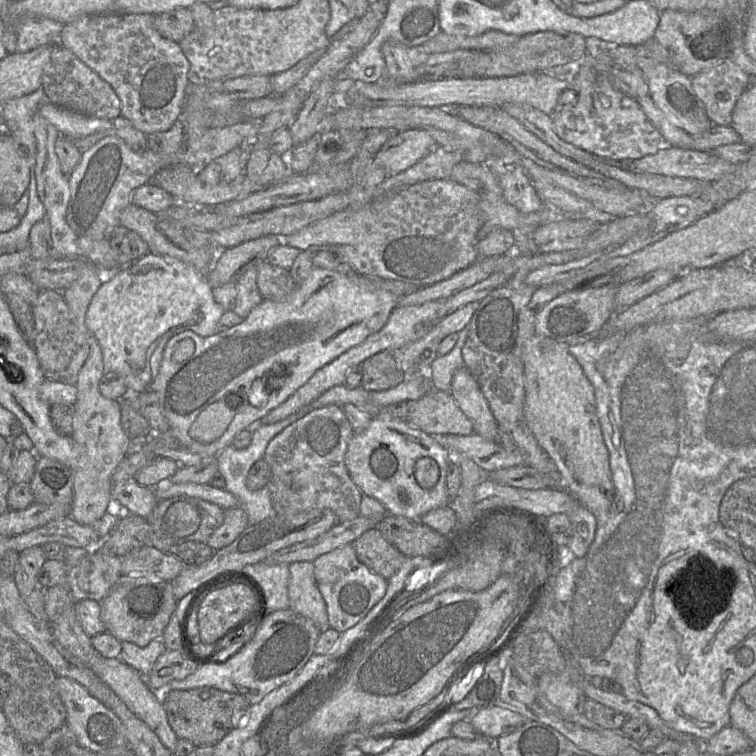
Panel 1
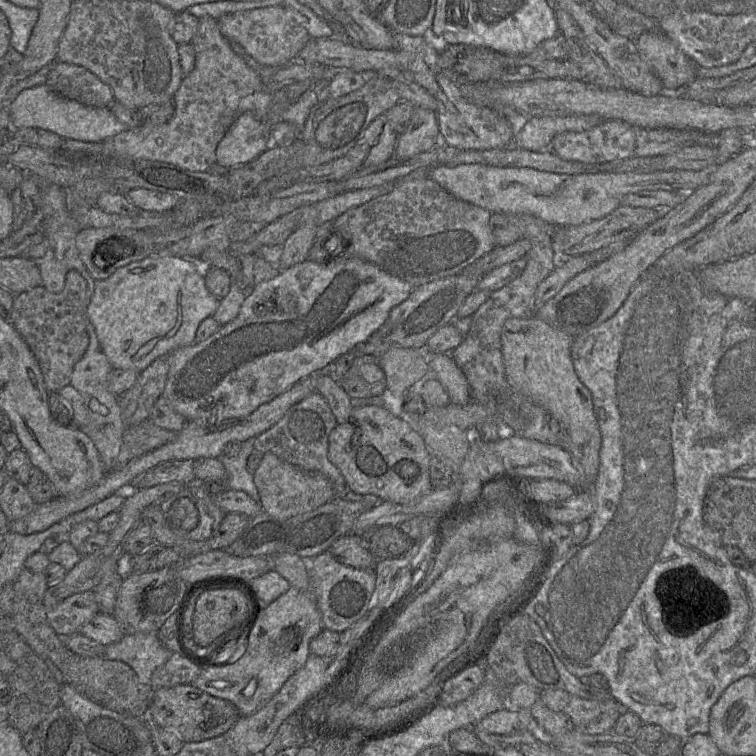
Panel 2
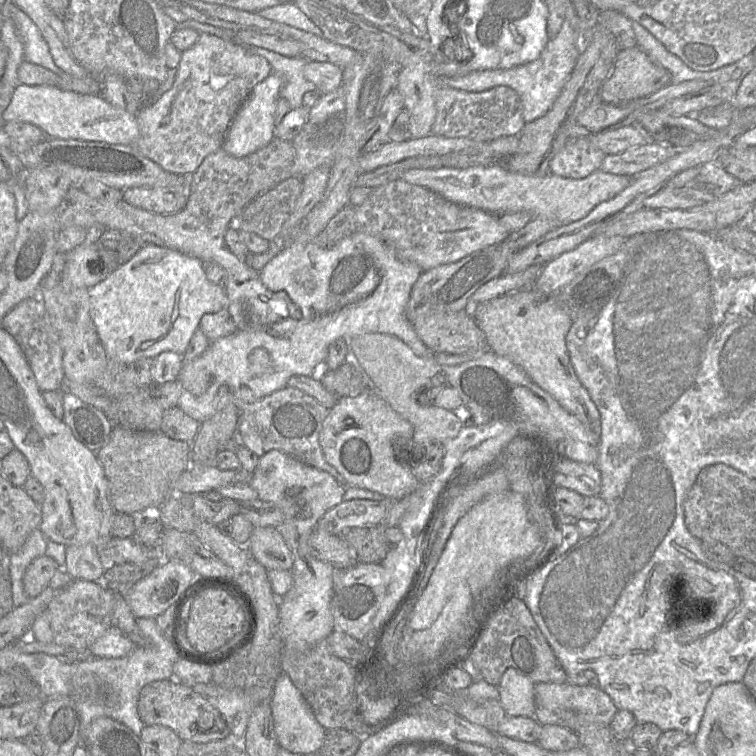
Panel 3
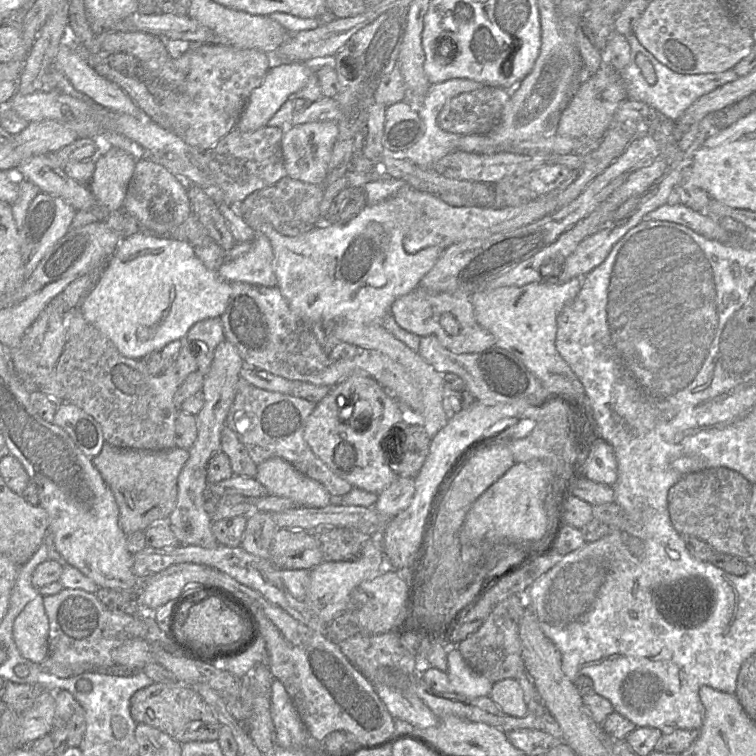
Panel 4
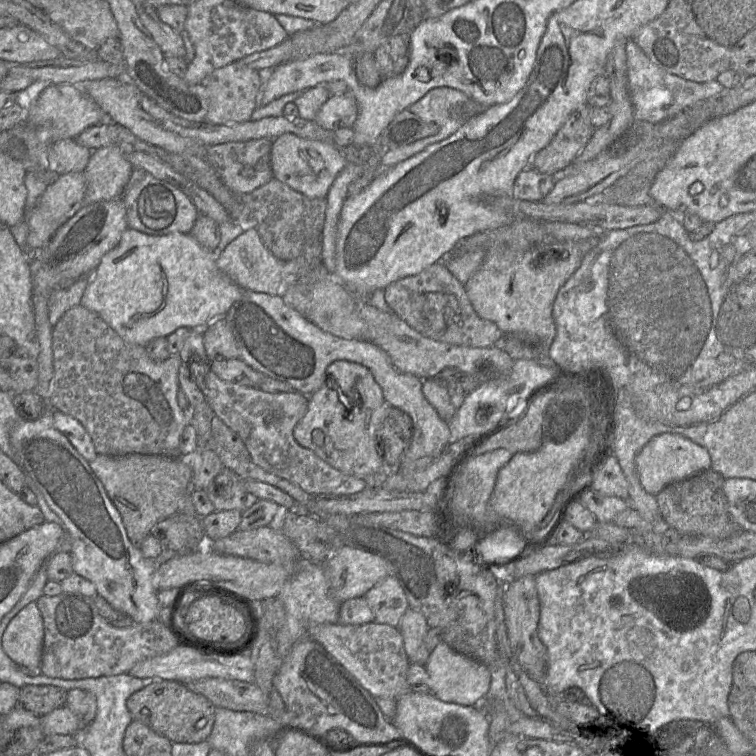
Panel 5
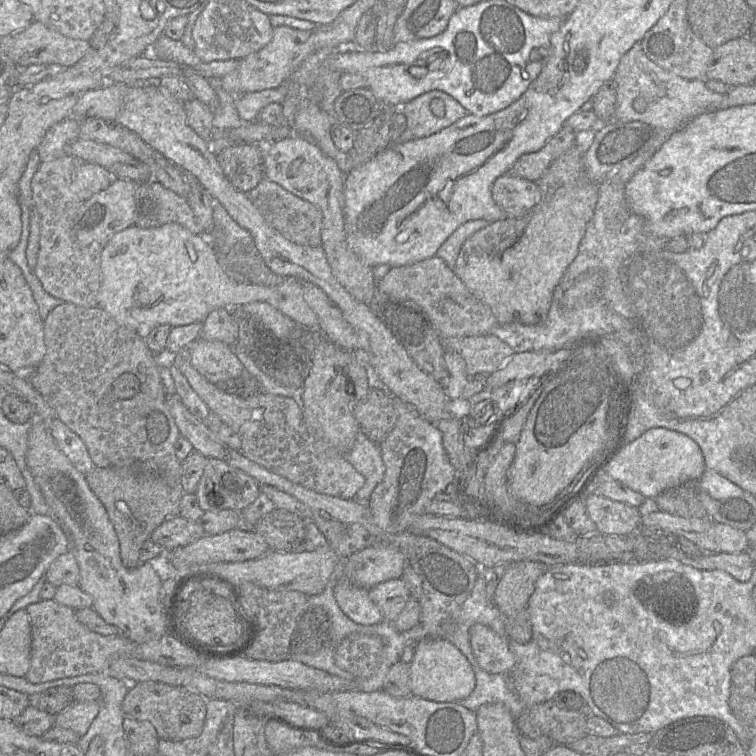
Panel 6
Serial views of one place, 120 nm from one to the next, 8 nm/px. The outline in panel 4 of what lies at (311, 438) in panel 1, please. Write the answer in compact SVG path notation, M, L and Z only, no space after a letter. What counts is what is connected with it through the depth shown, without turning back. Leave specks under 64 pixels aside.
M240 377L226 425L243 443L256 465L273 457L282 458L302 474L321 483L332 496L344 496L353 485L320 460L304 439L306 423L315 406L316 403L305 398L261 389Z

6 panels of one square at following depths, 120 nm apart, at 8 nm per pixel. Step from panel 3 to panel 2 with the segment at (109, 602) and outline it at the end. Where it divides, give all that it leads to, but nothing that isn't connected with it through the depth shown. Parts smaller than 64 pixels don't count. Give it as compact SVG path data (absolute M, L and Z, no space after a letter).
M93 590L73 594L48 611L48 621L56 634L68 637L81 633L82 628L99 613Z

